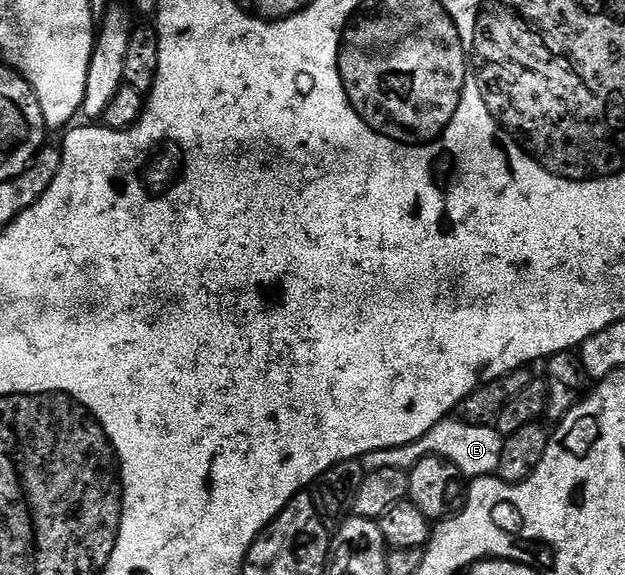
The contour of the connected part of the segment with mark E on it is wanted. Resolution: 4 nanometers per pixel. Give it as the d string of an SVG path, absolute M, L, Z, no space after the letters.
M456 419L440 421L427 435L420 437L415 443L407 443L403 447L394 449L380 449L374 453L368 453L363 459L363 464L368 472L374 473L383 467L395 467L408 470L419 463L424 457L442 457L452 463L462 478L494 476L499 467L499 455L503 455L503 443L505 438L501 436L493 425L472 425Z

